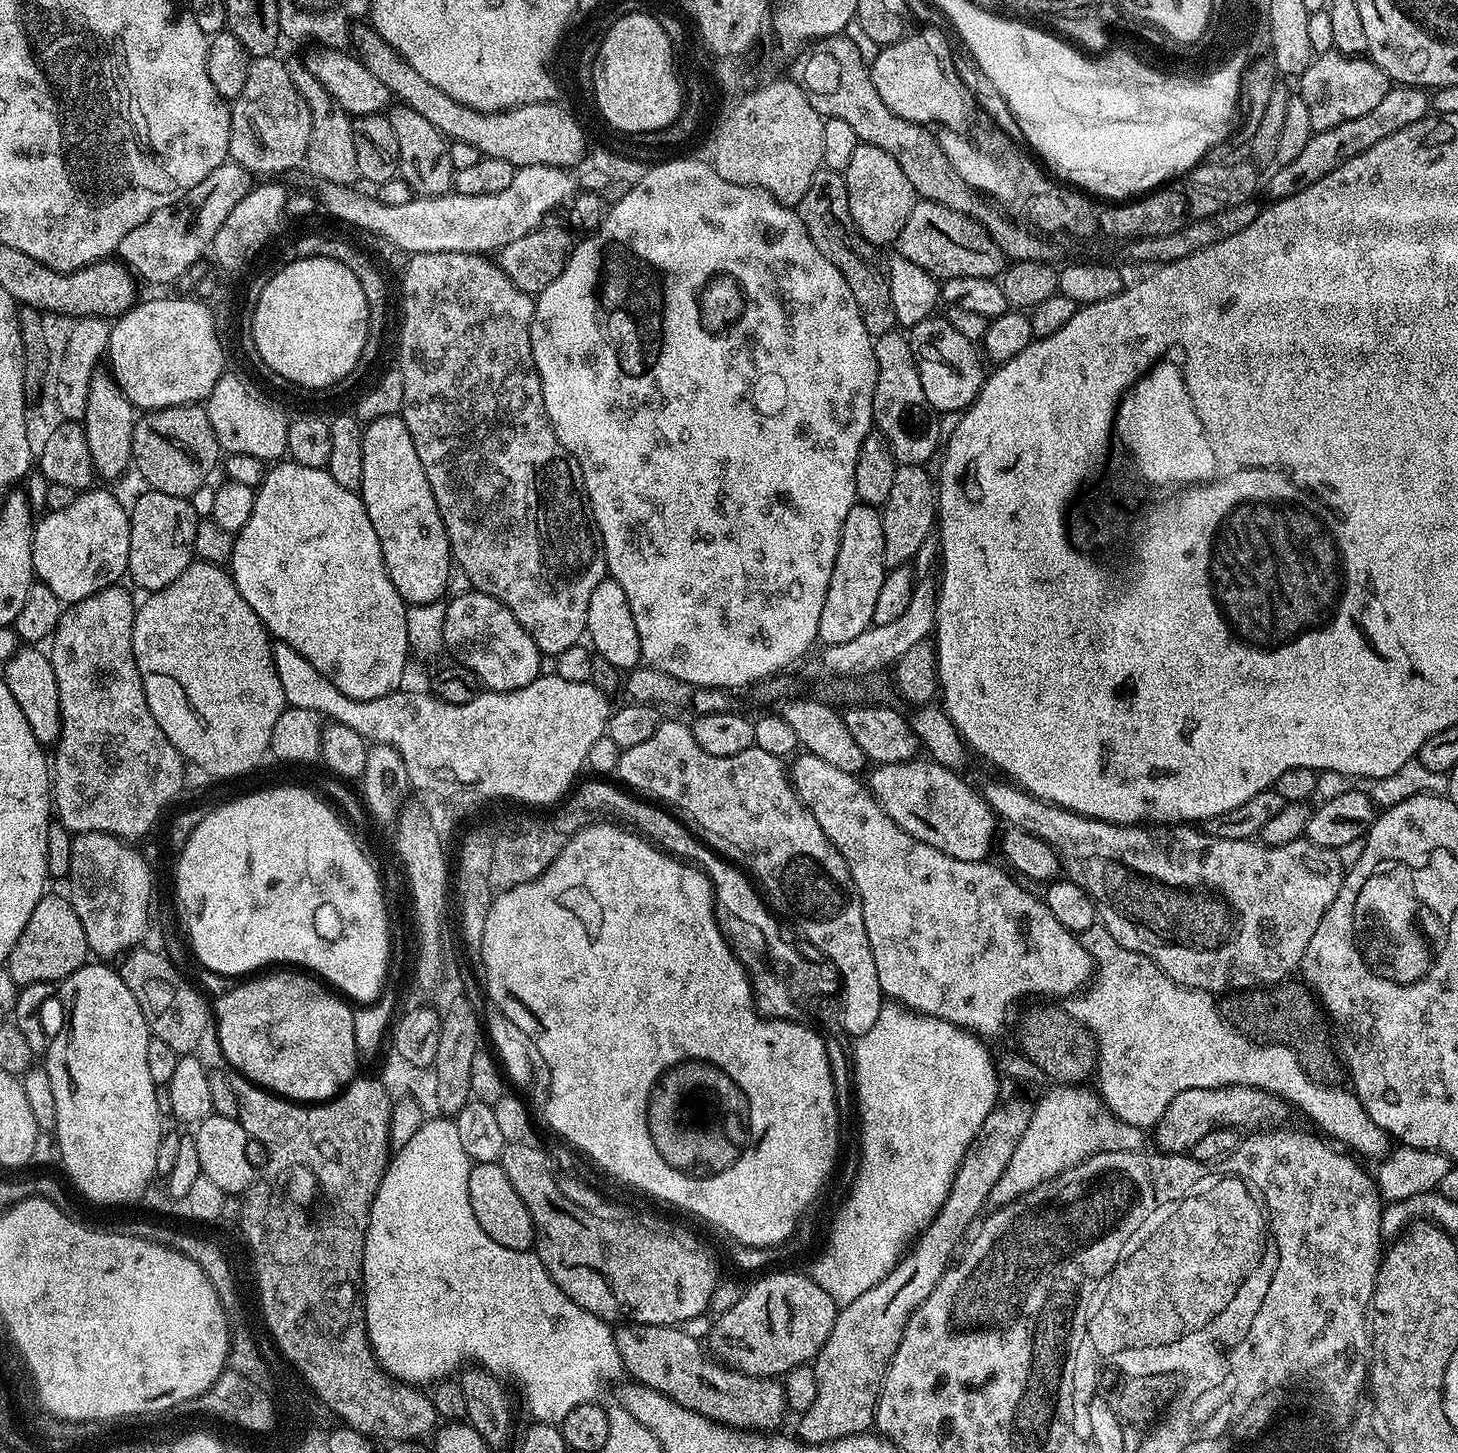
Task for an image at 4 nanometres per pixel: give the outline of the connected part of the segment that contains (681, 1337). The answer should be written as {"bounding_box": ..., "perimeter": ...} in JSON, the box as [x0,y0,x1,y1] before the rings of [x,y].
{"bounding_box":[615,1322,788,1434],"perimeter":[[[627,1322],[621,1323],[619,1327],[615,1329],[616,1333],[616,1345],[618,1346],[618,1354],[620,1355],[620,1362],[625,1373],[628,1372],[633,1381],[637,1384],[645,1384],[650,1390],[658,1390],[666,1398],[670,1398],[682,1406],[686,1410],[690,1410],[694,1414],[700,1414],[712,1420],[716,1424],[724,1424],[727,1428],[739,1428],[741,1432],[762,1432],[765,1434],[772,1434],[777,1431],[776,1428],[780,1423],[783,1422],[784,1416],[788,1412],[788,1403],[784,1397],[784,1385],[779,1379],[769,1378],[767,1376],[751,1376],[745,1372],[739,1372],[733,1368],[728,1367],[726,1364],[721,1364],[715,1356],[712,1355],[711,1351],[701,1341],[695,1340],[694,1338],[688,1337],[688,1335],[681,1330],[678,1326],[673,1326],[671,1324],[630,1324]]]}

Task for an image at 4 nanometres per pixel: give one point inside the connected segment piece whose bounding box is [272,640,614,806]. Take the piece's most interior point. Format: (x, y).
(528, 745)

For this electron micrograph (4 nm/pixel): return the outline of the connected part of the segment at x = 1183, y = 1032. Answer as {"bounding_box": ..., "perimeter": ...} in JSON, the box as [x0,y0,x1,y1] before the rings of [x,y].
{"bounding_box":[1064,923,1294,1130],"perimeter":[[[1097,923],[1085,932],[1079,933],[1080,944],[1090,954],[1094,965],[1094,979],[1079,994],[1065,999],[1064,1007],[1082,1026],[1092,1032],[1098,1053],[1098,1095],[1105,1108],[1123,1124],[1138,1126],[1145,1130],[1154,1126],[1158,1112],[1166,1110],[1166,1100],[1178,1095],[1178,1090],[1195,1088],[1225,1088],[1231,1084],[1265,1088],[1274,1096],[1286,1090],[1284,1084],[1294,1084],[1294,1076],[1288,1068],[1293,1059],[1282,1048],[1269,1048],[1265,1052],[1249,1047],[1244,1040],[1231,1036],[1221,1028],[1209,1004],[1208,996],[1199,994],[1196,988],[1184,988],[1176,984],[1148,956],[1134,950],[1126,950],[1114,942],[1110,930]]]}

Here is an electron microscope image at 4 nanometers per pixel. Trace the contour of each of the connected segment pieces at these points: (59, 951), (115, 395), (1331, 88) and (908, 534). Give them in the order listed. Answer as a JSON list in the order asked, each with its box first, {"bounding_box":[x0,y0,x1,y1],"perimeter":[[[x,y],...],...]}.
[{"bounding_box":[6,894,89,986],"perimeter":[[[46,894],[40,899],[38,906],[34,906],[34,914],[30,914],[26,930],[22,930],[18,942],[14,942],[14,950],[10,950],[6,971],[21,986],[34,982],[55,985],[74,974],[74,970],[89,963],[89,960],[86,930],[82,930],[82,922],[78,922],[78,914],[74,914],[71,899],[67,895]]]},{"bounding_box":[82,371,138,480],"perimeter":[[[97,371],[90,382],[89,402],[82,425],[86,436],[86,446],[90,448],[95,475],[101,480],[116,480],[133,463],[132,443],[134,426],[138,419],[137,409],[126,398],[116,381],[107,371]]]},{"bounding_box":[1298,50,1390,133],"perimeter":[[[1335,50],[1319,53],[1311,66],[1299,76],[1298,84],[1298,98],[1306,102],[1313,133],[1325,132],[1334,126],[1342,126],[1342,122],[1362,118],[1362,114],[1370,114],[1370,110],[1374,110],[1374,106],[1378,106],[1382,98],[1386,98],[1390,87],[1387,74],[1373,60],[1347,56]]]},{"bounding_box":[882,464,938,569],"perimeter":[[[901,464],[894,474],[890,498],[882,506],[882,534],[884,535],[885,569],[911,565],[922,542],[938,524],[938,488],[934,476],[923,464]]]}]

